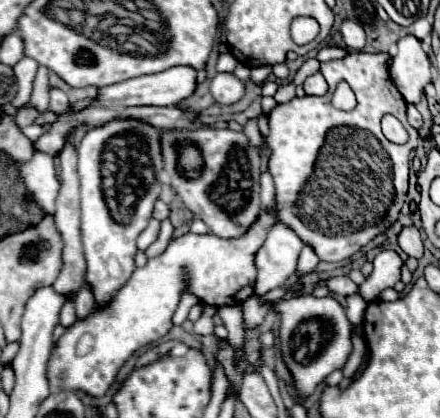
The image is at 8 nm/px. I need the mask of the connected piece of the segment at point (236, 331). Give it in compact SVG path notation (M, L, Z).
M224 306L217 309L216 315L221 318L228 330L227 344L237 350L241 356L241 344L243 344L243 320L240 306Z

